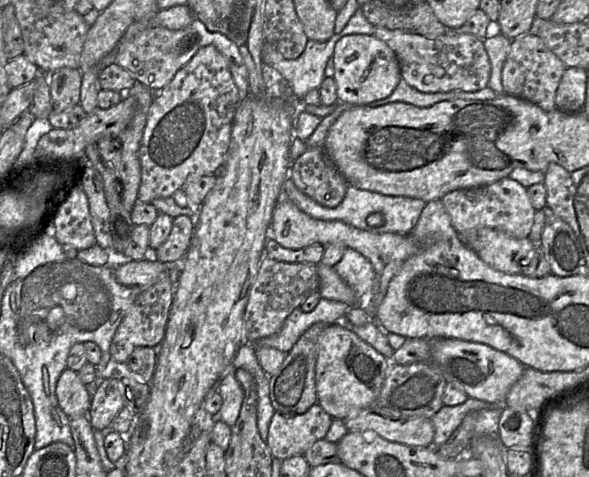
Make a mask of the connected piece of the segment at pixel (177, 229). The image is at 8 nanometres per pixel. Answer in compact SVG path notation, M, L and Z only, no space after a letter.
M181 215L174 218L169 236L155 250L157 260L171 263L183 259L190 247L194 228L193 217Z

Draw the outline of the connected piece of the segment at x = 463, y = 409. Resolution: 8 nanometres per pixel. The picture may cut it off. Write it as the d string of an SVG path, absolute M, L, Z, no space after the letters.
M469 397L464 403L459 405L455 406L443 405L443 407L431 417L431 421L434 427L433 446L438 447L444 444L455 432L455 430L460 426L463 419L466 417L468 413L473 411L479 411L482 409L488 409L490 407L493 407L492 405L502 405L502 404L489 404L487 402Z

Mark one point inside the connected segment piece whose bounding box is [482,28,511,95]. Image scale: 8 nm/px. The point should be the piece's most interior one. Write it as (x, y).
(497, 46)

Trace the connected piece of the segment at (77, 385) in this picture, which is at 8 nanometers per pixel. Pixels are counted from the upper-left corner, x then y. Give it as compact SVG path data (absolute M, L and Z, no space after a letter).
M68 367L62 372L57 382L56 396L60 408L70 419L88 414L91 395L78 372Z

